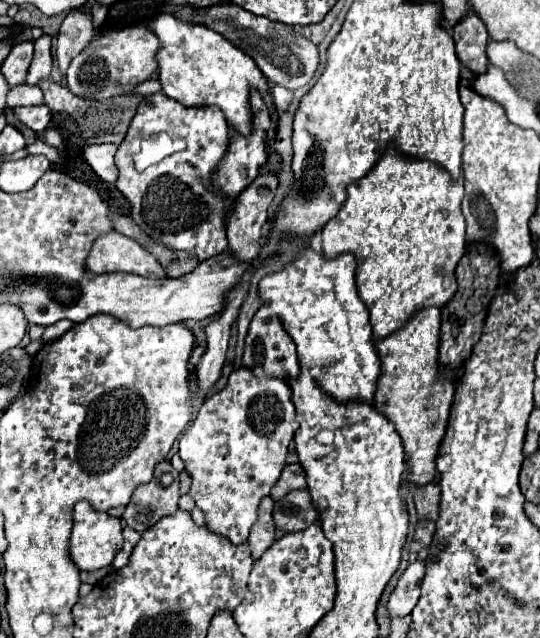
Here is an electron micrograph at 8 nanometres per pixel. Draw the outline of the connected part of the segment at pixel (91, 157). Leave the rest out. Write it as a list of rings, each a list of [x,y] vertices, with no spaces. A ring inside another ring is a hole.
[[[102,143],[102,145],[86,145],[84,147],[84,159],[94,169],[94,173],[108,183],[114,183],[118,179],[118,167],[114,165],[114,153],[116,145]]]

